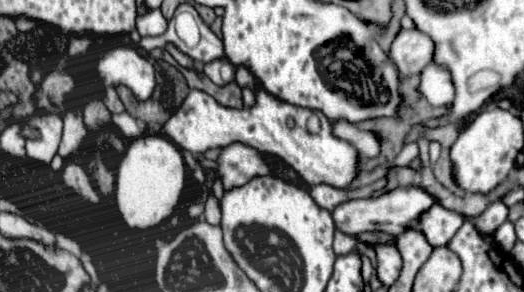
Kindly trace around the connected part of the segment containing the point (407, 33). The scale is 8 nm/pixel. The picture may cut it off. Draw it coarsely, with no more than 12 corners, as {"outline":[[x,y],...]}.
{"outline":[[401,30],[391,58],[405,76],[433,60],[435,44],[419,30]]}

